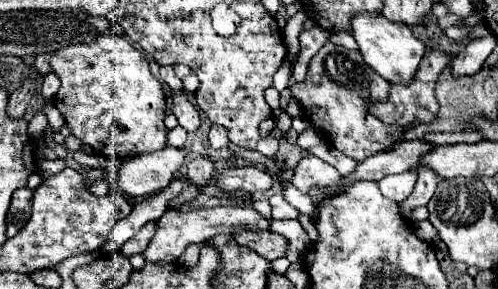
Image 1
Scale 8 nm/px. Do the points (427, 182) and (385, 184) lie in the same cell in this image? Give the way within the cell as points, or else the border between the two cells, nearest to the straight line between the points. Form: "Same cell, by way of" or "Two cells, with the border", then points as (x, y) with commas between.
Two cells, with the border (398, 204), (401, 204), (413, 192), (415, 183), (418, 179), (417, 171)

